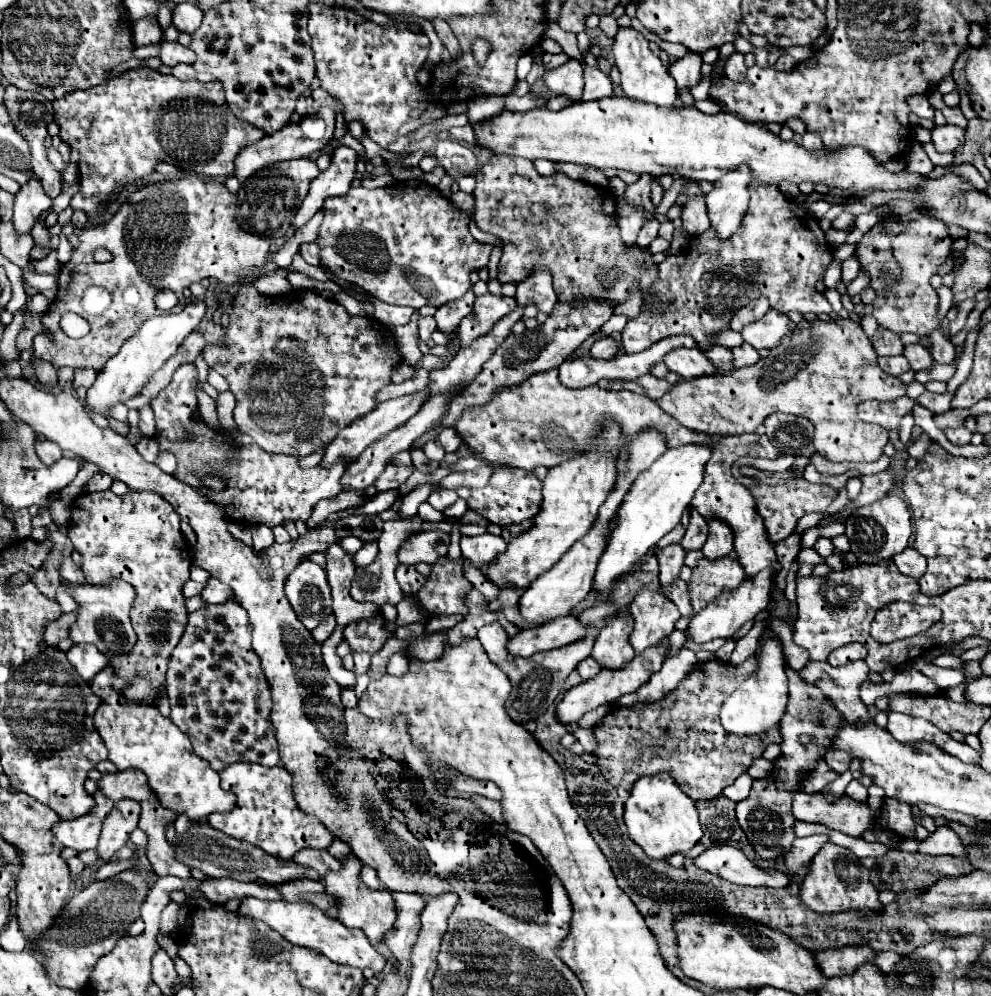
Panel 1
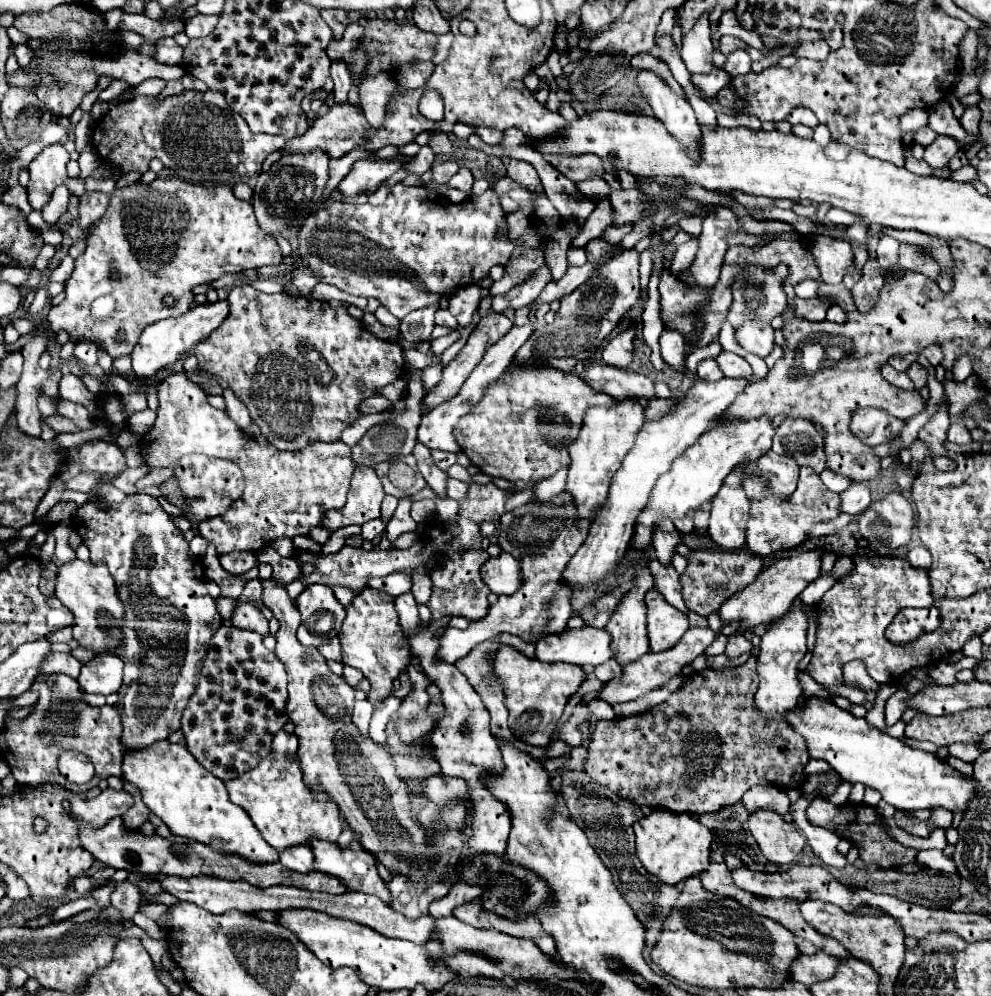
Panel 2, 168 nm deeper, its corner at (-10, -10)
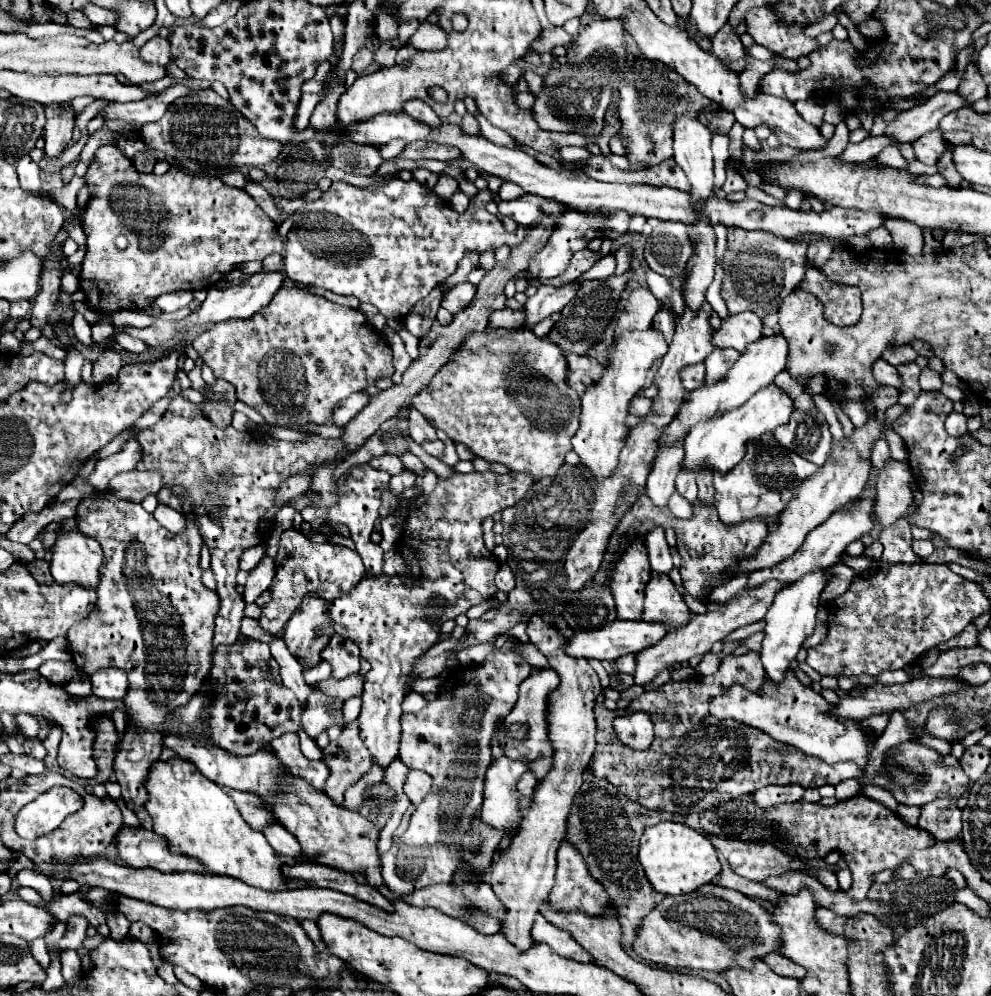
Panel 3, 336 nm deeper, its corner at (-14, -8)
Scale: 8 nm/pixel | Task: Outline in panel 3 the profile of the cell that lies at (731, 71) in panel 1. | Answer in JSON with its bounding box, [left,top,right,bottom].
[713,24,745,60]

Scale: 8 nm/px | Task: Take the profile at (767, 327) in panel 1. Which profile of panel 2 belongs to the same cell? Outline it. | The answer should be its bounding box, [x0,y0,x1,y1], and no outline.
[735,322,775,358]

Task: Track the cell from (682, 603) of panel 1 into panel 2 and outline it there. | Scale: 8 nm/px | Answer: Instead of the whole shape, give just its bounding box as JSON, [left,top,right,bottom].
[649,560,687,614]

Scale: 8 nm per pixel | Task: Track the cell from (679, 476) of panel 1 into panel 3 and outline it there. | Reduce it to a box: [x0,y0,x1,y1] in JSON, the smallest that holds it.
[683,382,793,474]

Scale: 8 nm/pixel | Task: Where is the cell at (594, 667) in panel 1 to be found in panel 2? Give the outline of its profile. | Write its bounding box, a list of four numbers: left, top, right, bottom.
[593,660,621,682]

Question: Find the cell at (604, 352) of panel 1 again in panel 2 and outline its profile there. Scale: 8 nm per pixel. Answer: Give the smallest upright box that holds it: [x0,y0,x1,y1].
[603,330,633,370]

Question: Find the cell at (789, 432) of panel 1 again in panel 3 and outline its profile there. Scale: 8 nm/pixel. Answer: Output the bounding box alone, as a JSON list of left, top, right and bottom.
[773,410,833,466]

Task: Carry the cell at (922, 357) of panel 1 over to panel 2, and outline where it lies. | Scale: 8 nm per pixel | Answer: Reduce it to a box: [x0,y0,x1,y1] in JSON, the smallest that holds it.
[907,362,929,390]

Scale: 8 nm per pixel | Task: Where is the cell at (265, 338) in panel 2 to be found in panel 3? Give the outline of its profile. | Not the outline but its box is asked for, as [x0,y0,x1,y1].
[193,286,395,426]

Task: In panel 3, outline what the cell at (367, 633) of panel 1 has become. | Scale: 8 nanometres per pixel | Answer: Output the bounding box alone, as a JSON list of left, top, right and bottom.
[327,471,534,768]

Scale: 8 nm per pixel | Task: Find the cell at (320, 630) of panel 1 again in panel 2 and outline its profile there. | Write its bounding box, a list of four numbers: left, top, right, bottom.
[319,636,341,660]

